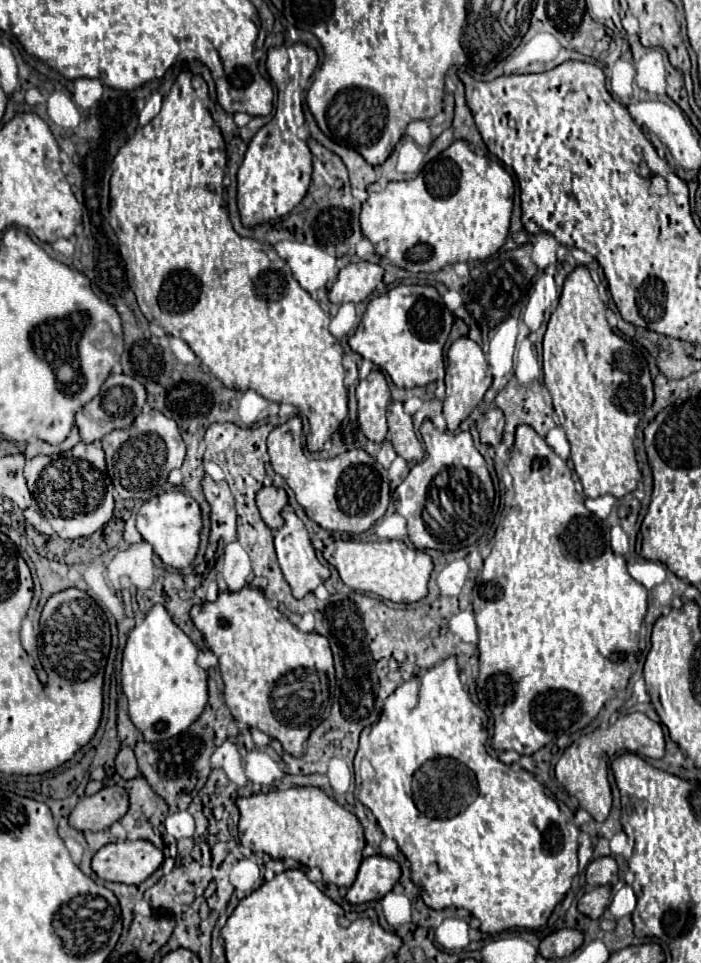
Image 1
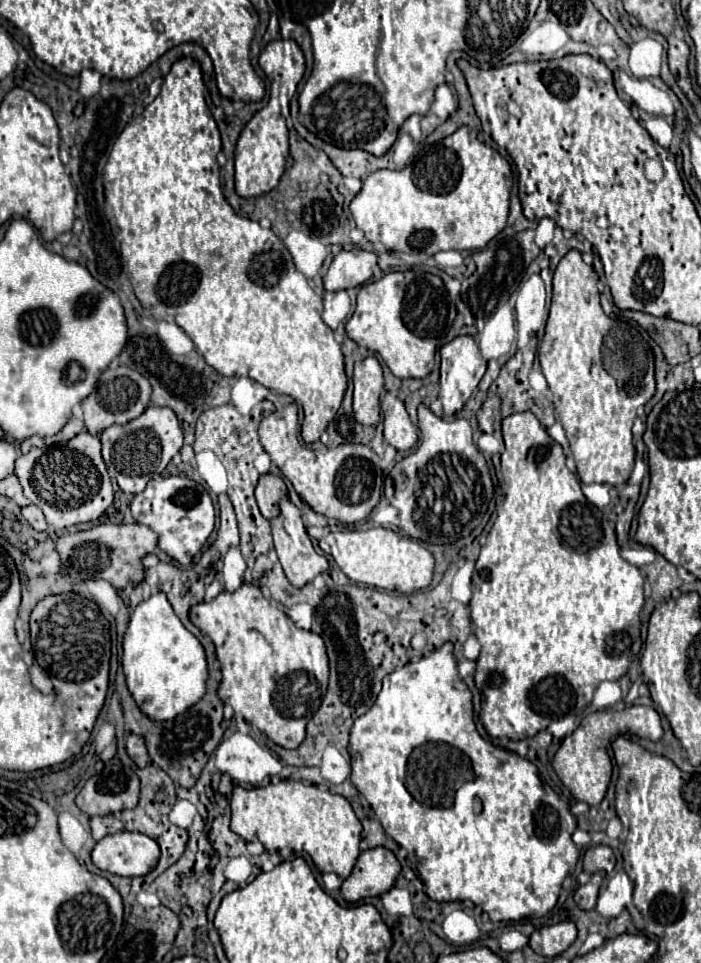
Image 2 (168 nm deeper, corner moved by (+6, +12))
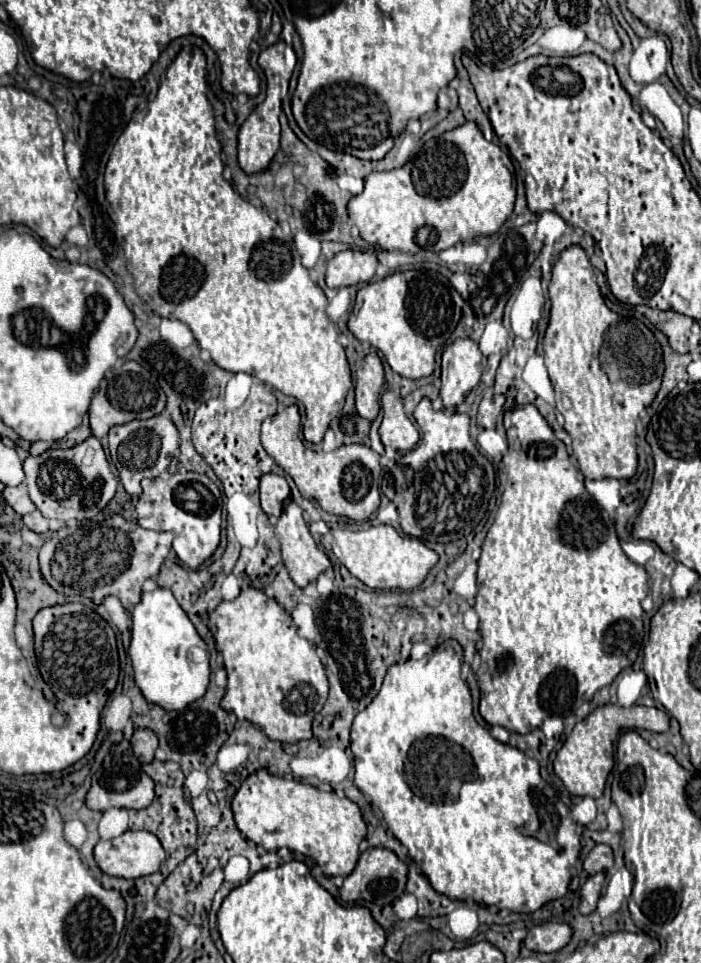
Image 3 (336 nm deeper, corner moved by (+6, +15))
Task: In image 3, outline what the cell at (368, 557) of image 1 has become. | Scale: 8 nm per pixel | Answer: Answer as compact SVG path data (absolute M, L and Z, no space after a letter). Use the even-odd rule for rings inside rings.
M375 525L365 531L335 531L335 557L371 589L417 589L431 567L437 563L437 553L427 549L417 537L399 535L391 525Z

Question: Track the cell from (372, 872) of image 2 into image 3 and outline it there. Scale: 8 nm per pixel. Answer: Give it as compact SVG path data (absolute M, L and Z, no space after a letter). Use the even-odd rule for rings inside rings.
M367 849L359 855L357 867L351 871L351 875L345 877L345 883L341 887L341 899L345 903L353 901L371 901L377 905L389 905L397 897L403 895L405 891L405 881L407 881L407 865L389 849Z

